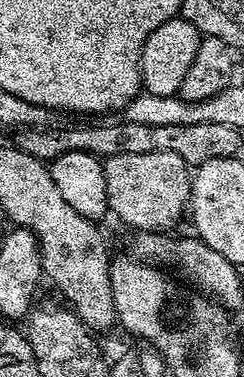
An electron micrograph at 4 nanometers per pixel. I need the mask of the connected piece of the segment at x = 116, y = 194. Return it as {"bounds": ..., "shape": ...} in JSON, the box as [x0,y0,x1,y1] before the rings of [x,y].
{"bounds":[104,153,192,233],"shape":[[[120,153],[105,156],[104,186],[108,189],[109,214],[135,227],[138,233],[166,233],[190,205],[192,168],[176,153]]]}

